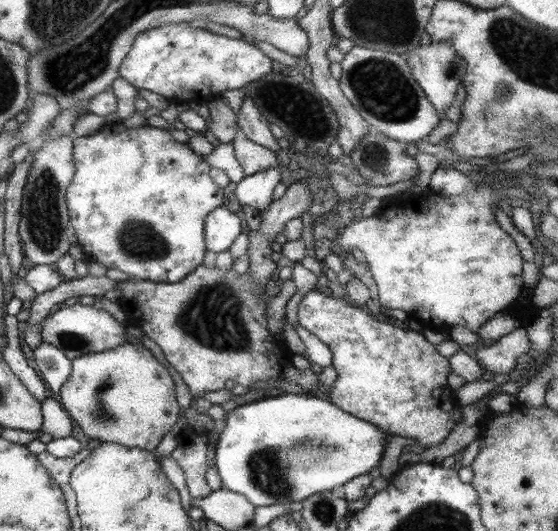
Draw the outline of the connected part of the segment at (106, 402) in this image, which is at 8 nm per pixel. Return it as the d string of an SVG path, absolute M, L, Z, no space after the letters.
M131 343L115 346L111 350L99 353L87 353L71 360L71 374L58 392L61 400L61 412L67 413L71 420L88 436L92 444L113 442L128 448L139 448L153 452L159 440L163 438L177 422L179 405L175 401L174 382L163 364L157 362L145 347Z

